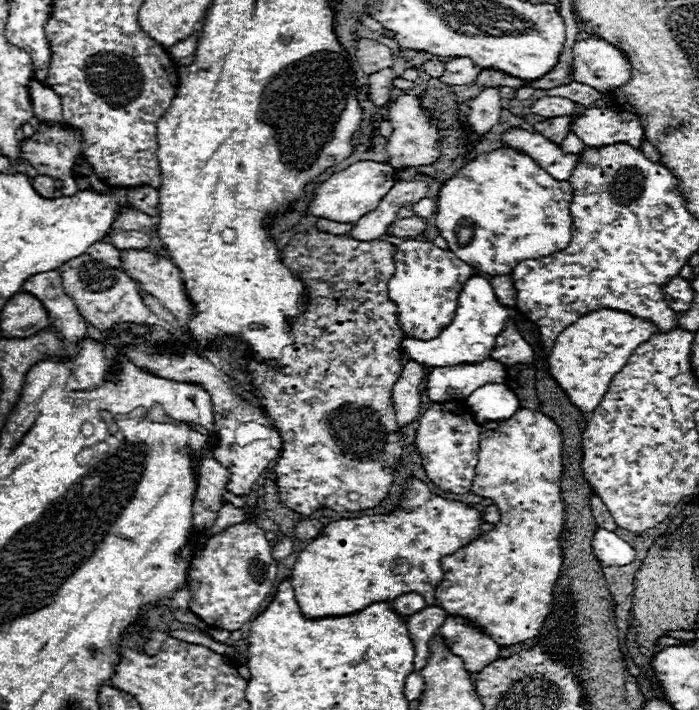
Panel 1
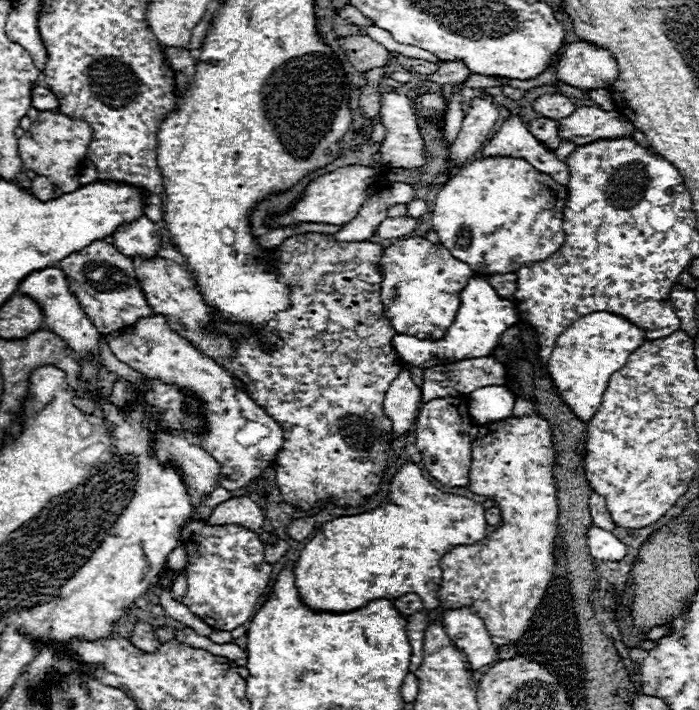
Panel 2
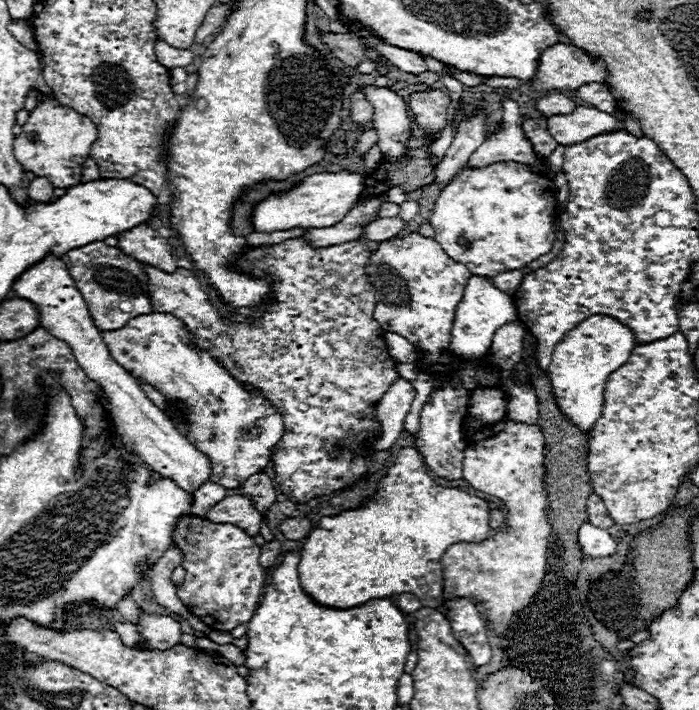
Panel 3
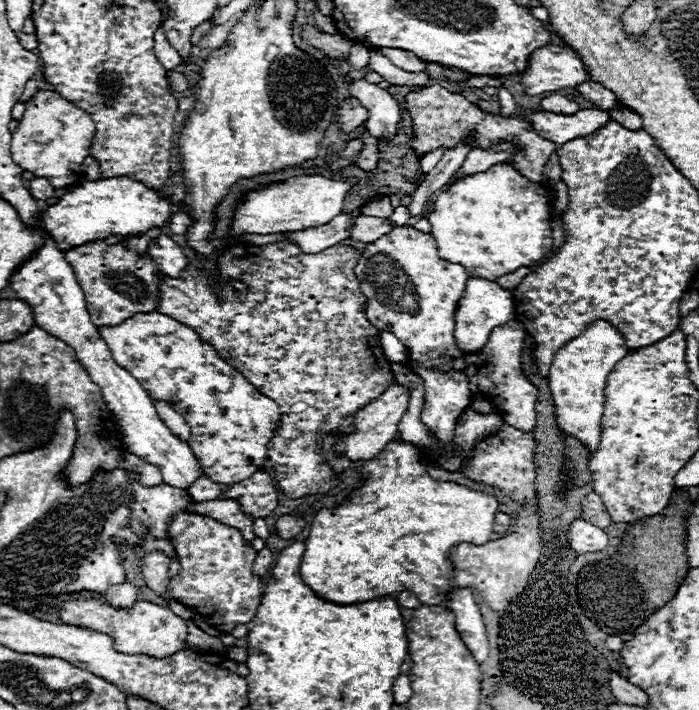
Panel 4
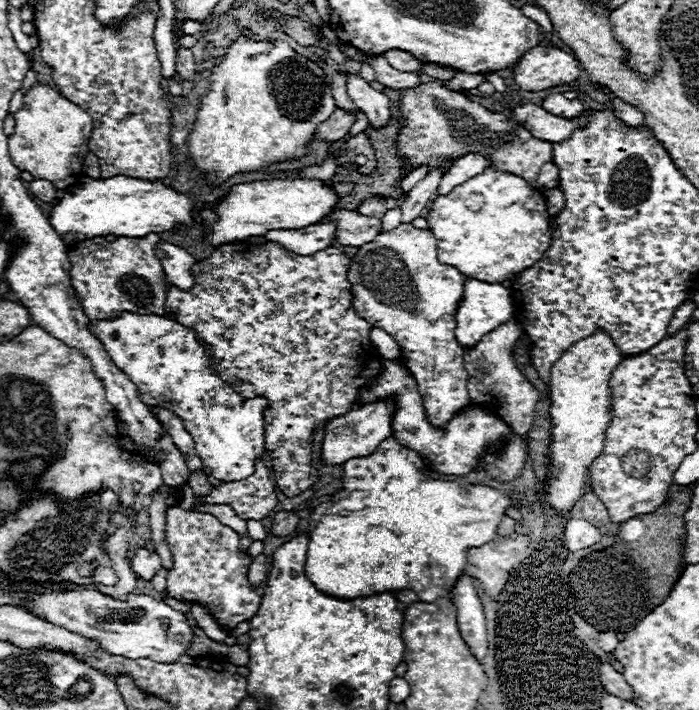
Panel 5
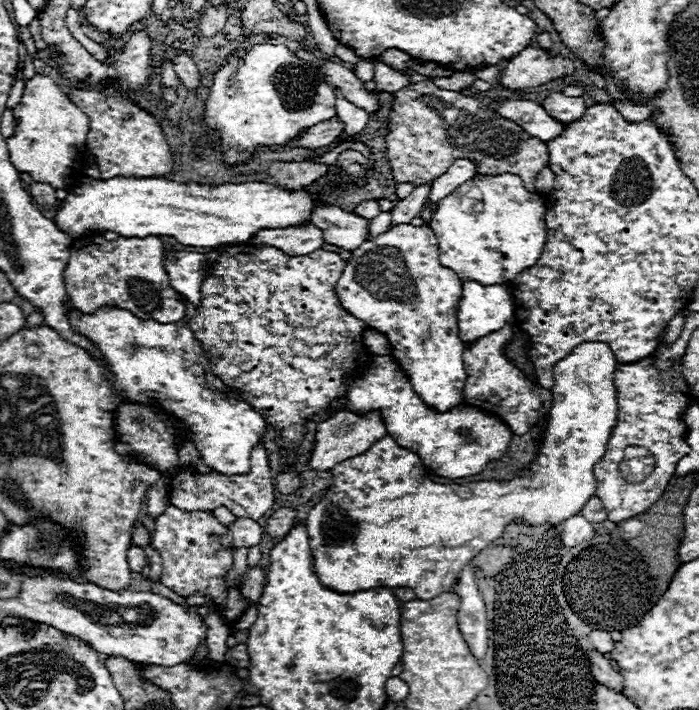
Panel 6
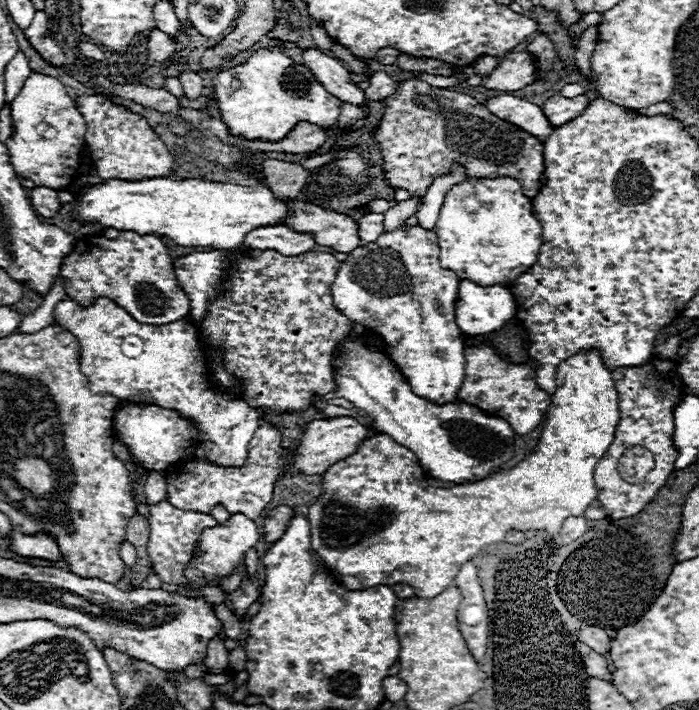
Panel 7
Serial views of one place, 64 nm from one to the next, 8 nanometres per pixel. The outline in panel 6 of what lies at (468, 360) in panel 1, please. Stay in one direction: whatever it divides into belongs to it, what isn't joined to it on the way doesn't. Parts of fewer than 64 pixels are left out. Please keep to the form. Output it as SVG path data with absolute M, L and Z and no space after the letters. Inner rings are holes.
M464 280L464 296L460 298L458 308L458 330L460 330L458 336L464 344L476 342L476 338L500 330L506 322L512 322L512 318L514 318L514 298L504 284L482 286L474 280ZM368 330L368 332L364 332L364 344L374 352L374 354L378 354L378 356L388 356L390 354L390 342L388 342L388 338L382 334L382 332L378 332L378 330Z

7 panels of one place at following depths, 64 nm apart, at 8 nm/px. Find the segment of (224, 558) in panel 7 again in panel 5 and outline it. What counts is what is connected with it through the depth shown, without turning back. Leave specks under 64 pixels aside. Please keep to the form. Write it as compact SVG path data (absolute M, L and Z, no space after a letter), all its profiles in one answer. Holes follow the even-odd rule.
M248 520L248 534L252 540L264 540L266 538L266 526L260 520Z

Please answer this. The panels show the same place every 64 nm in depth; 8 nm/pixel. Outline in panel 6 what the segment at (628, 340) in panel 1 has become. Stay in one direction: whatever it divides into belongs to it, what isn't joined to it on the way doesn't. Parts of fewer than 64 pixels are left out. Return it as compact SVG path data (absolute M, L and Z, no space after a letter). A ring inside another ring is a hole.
M582 342L578 344L566 358L562 358L560 362L554 364L552 368L552 374L554 374L554 386L552 386L552 406L548 410L548 428L546 428L546 434L544 434L544 442L538 450L538 456L536 460L528 466L528 470L514 478L512 482L496 482L496 480L486 480L486 482L468 482L468 486L460 486L460 484L438 484L438 482L432 482L426 478L426 470L424 470L424 464L420 460L420 456L416 456L414 452L402 448L400 444L396 444L396 440L392 436L386 436L382 440L378 440L366 454L360 454L360 456L354 456L354 458L348 458L340 464L336 464L332 468L332 474L334 474L334 486L330 488L330 492L326 494L326 498L322 502L318 502L308 518L306 518L306 528L308 528L308 538L310 538L310 548L312 548L312 570L314 574L318 576L320 584L324 584L326 588L330 590L336 590L340 594L354 594L354 592L360 592L360 590L368 590L368 588L412 588L416 592L416 596L420 600L432 600L436 596L440 596L442 592L448 592L454 584L456 584L456 578L458 574L462 572L462 568L472 560L472 556L476 556L476 552L480 552L482 548L486 548L488 544L492 544L496 538L502 536L504 532L504 526L516 518L524 520L526 524L554 524L554 526L560 526L566 518L578 514L582 510L582 506L586 504L586 500L590 496L596 494L596 484L594 484L594 474L592 474L592 468L594 464L604 456L604 450L606 450L606 444L608 444L608 438L610 438L610 432L616 424L616 412L618 412L618 406L616 406L616 388L614 388L614 382L612 382L612 374L616 370L616 356L612 354L610 346L606 342ZM338 492L344 492L348 498L346 500L340 500L340 502L334 502L330 500L334 494Z

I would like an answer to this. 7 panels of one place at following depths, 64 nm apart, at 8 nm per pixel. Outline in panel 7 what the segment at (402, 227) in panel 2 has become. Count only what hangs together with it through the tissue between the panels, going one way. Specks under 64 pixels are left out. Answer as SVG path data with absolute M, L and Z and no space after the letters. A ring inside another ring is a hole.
M290 200L290 214L286 220L286 226L296 228L298 232L312 232L316 236L316 242L322 246L330 246L338 252L352 252L360 246L358 238L358 220L320 208L314 204Z

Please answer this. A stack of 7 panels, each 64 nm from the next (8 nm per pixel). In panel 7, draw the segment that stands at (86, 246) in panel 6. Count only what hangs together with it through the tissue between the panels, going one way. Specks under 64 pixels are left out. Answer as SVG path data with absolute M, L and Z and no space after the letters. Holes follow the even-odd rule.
M120 232L116 240L108 240L102 234L82 236L74 242L74 250L64 260L60 274L64 278L66 294L80 306L90 306L92 300L96 298L110 298L128 314L132 314L134 320L140 320L142 324L170 324L170 322L182 320L190 312L190 300L188 296L184 296L184 292L176 282L168 248L154 234L140 236L136 232Z

